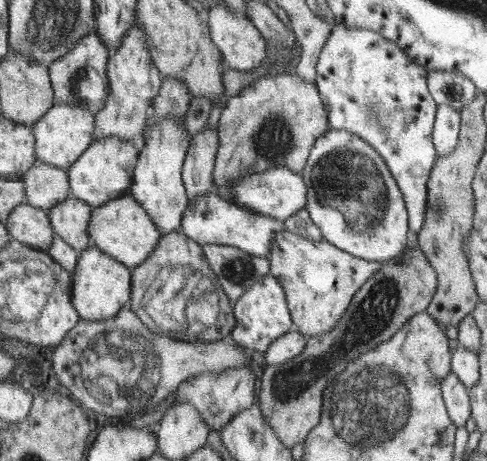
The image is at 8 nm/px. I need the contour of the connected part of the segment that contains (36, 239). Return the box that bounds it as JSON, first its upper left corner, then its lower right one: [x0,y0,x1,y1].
[6,202,56,250]

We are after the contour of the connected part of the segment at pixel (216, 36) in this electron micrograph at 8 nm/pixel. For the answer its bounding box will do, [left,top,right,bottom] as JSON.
[208,4,269,70]

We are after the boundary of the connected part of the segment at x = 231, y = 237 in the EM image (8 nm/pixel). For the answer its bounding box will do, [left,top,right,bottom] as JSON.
[182,185,286,256]

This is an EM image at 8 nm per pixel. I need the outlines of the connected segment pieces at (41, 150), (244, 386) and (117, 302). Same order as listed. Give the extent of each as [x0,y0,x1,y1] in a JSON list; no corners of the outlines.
[[33,103,96,172],[175,366,257,430],[72,242,132,321]]

